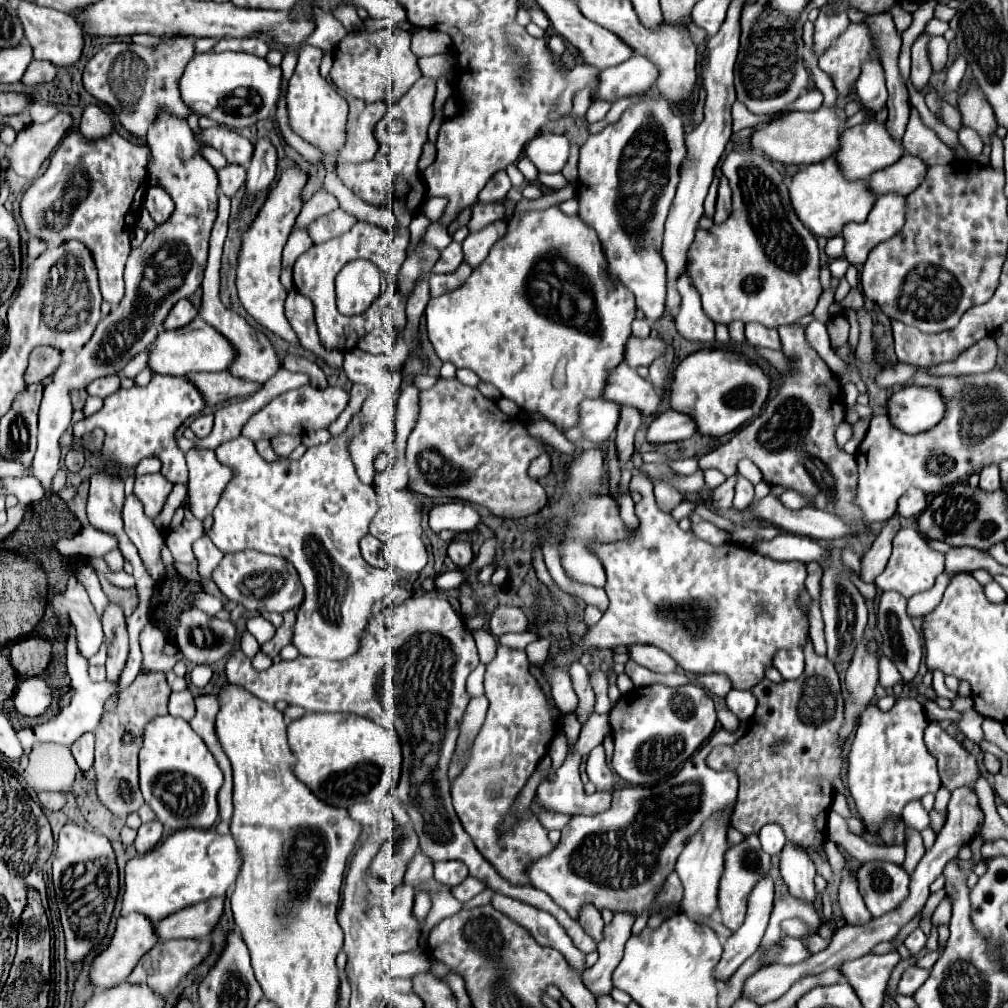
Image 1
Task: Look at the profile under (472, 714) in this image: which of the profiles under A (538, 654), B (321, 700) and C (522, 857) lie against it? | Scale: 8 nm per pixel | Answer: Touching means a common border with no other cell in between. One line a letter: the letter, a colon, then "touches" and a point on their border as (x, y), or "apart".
A: apart
B: touches (460, 723)
C: touches (484, 720)

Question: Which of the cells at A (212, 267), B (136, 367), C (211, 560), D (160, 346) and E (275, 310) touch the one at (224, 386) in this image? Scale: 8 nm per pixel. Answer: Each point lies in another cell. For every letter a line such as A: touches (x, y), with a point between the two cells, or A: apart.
A: touches (243, 378)
B: apart
C: apart
D: touches (207, 371)
E: apart

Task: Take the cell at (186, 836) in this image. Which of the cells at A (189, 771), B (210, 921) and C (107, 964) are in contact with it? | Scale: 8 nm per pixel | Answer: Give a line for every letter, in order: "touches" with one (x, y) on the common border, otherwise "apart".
A: touches (196, 829)
B: touches (190, 905)
C: touches (142, 914)

